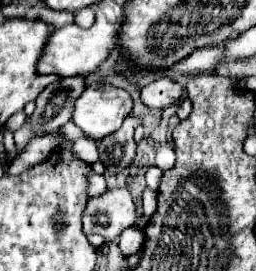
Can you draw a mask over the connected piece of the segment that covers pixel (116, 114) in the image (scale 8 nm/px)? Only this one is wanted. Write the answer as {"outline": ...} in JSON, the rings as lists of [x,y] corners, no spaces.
{"outline":[[[91,83],[75,103],[73,123],[81,127],[87,137],[99,141],[117,131],[131,111],[133,99],[127,91],[113,85]]]}

